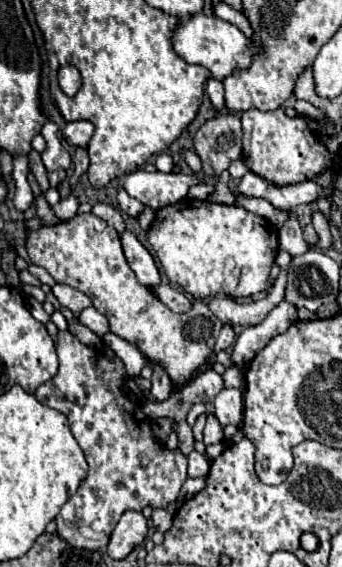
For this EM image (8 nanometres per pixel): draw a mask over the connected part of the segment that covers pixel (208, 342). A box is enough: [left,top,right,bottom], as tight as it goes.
[26,214,224,386]

